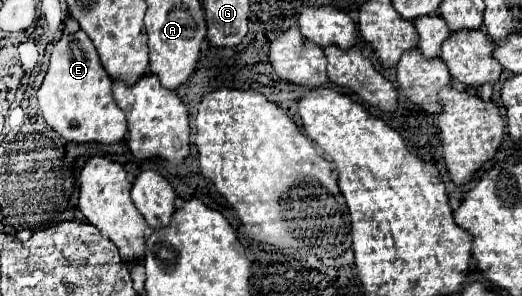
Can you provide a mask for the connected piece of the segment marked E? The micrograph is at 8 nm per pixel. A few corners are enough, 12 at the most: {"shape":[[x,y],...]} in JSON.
{"shape":[[84,30],[54,44],[38,102],[70,142],[112,144],[126,116]]}

